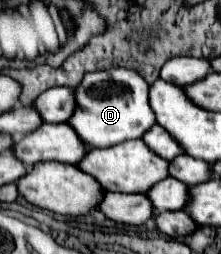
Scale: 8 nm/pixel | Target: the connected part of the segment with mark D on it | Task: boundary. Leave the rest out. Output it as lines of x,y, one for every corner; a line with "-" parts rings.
108,69
88,73
76,87
76,109
68,121
80,139
90,147
112,147
128,139
140,139
150,127
156,125
154,111
148,101
150,85
138,71

